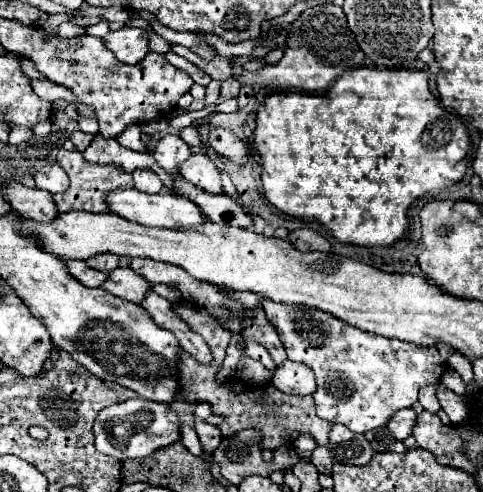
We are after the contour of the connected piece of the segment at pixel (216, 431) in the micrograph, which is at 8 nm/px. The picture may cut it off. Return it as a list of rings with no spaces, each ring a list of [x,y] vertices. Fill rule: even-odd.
[[[198,422],[194,428],[196,428],[196,434],[198,434],[198,438],[200,438],[200,444],[202,444],[204,452],[212,454],[212,452],[216,450],[220,438],[222,438],[220,428],[216,428],[216,426],[208,424],[208,422]]]

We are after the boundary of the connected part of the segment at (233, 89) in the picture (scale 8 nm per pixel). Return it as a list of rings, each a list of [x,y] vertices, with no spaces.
[[[234,78],[224,80],[224,82],[222,82],[222,92],[220,92],[220,98],[216,100],[216,104],[218,104],[222,98],[226,98],[226,96],[236,96],[238,90],[240,90],[240,82],[238,82],[238,80],[234,80]]]

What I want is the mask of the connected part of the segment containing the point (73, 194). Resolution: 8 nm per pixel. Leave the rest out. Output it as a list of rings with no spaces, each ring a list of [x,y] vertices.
[[[58,150],[56,160],[62,164],[70,178],[70,186],[66,192],[56,194],[56,206],[60,212],[70,212],[70,210],[88,210],[88,212],[110,212],[104,196],[116,188],[134,188],[134,182],[128,172],[118,168],[116,164],[94,164],[84,158],[84,152],[80,150]]]

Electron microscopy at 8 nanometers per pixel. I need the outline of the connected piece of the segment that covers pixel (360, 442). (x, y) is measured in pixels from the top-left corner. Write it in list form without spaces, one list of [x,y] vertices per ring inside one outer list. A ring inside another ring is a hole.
[[[334,424],[330,430],[328,446],[316,446],[310,460],[318,472],[330,474],[334,462],[364,466],[370,462],[372,454],[374,450],[362,434],[344,428],[344,424]]]

